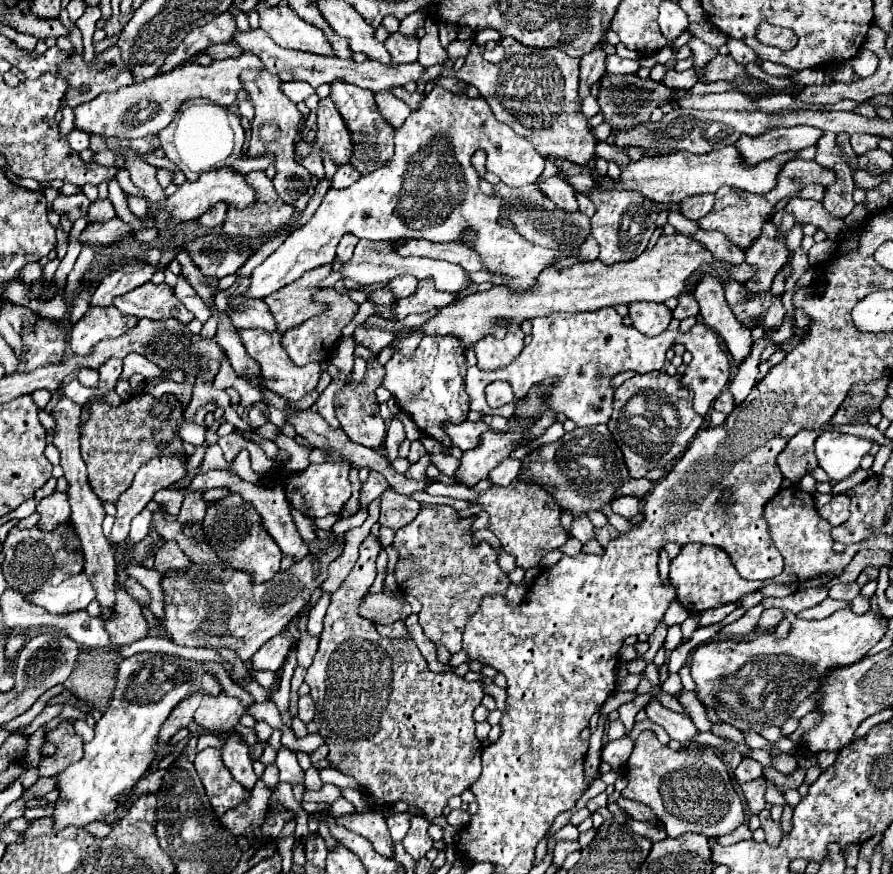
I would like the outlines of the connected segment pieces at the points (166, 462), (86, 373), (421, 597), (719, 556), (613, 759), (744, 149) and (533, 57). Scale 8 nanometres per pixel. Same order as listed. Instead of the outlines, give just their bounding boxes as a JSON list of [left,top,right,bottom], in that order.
[[112,454,186,542],[78,370,98,388],[392,504,510,654],[670,544,766,614],[602,736,634,770],[736,126,822,166],[440,40,598,166]]

